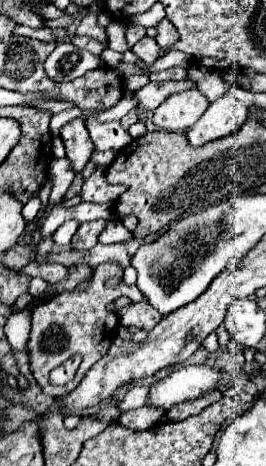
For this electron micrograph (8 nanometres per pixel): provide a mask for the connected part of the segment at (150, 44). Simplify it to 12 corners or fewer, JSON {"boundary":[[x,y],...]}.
{"boundary":[[142,37],[132,51],[144,61],[154,63],[160,47],[154,39]]}

